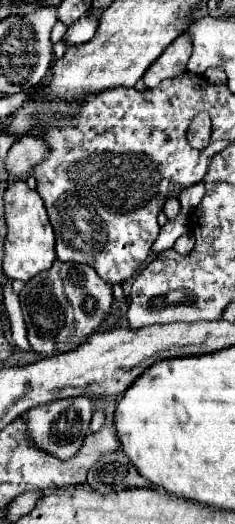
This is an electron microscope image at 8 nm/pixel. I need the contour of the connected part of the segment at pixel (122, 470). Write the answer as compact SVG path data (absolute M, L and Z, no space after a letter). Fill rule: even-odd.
M122 451L104 453L100 461L92 465L92 471L88 471L86 483L100 495L106 495L110 491L126 491L132 487L156 489L154 483L150 483L138 473L138 469L130 463L130 459Z

